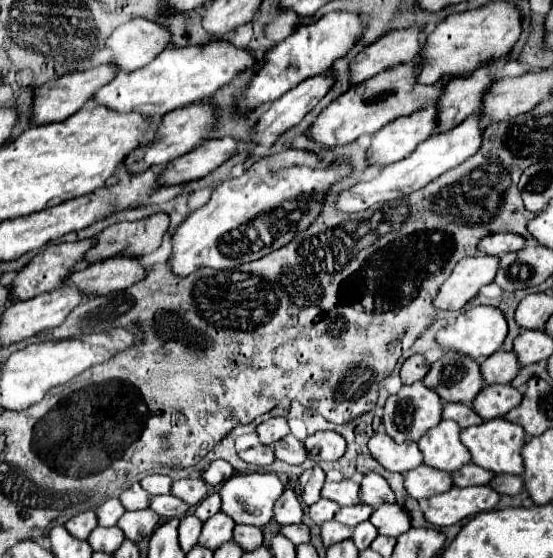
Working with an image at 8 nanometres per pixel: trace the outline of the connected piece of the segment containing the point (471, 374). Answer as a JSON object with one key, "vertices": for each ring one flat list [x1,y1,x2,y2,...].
{"vertices":[[447,349,445,355,431,365,429,373,425,375,425,385,437,391,447,403,457,401,471,405,485,381,479,361,471,361,471,357,463,357,463,353]]}

